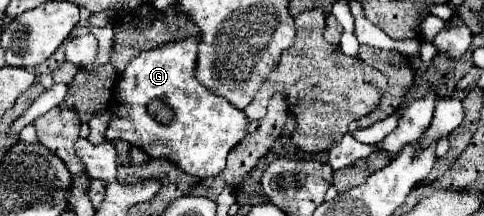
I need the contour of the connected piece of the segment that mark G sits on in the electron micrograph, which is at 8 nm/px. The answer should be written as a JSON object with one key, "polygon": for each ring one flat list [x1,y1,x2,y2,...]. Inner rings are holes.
{"polygon":[[196,38,140,52,120,74,108,102,114,120,106,130,106,138,112,142,126,140,144,150,150,158,168,158,194,178,210,178,224,170,228,152,246,136,248,120,242,110,234,108,226,98,212,94,196,80,196,52],[152,98,160,98,172,108,174,116,168,126,162,126,148,116,146,104]]}

